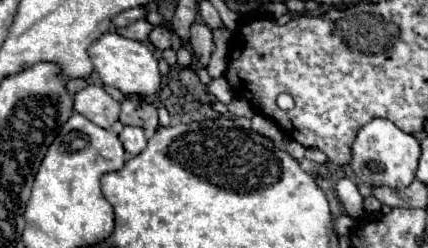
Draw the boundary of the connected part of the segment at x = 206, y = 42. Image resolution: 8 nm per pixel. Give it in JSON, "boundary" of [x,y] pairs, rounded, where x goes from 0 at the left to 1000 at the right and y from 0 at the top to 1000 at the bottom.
{"boundary":[[[451,89],[446,97],[446,161],[442,161],[446,194],[451,194],[451,218],[460,234],[460,250],[470,266],[484,266],[488,258],[488,234],[493,234],[493,210],[502,194],[498,177],[498,121],[479,97],[460,97]]]}

